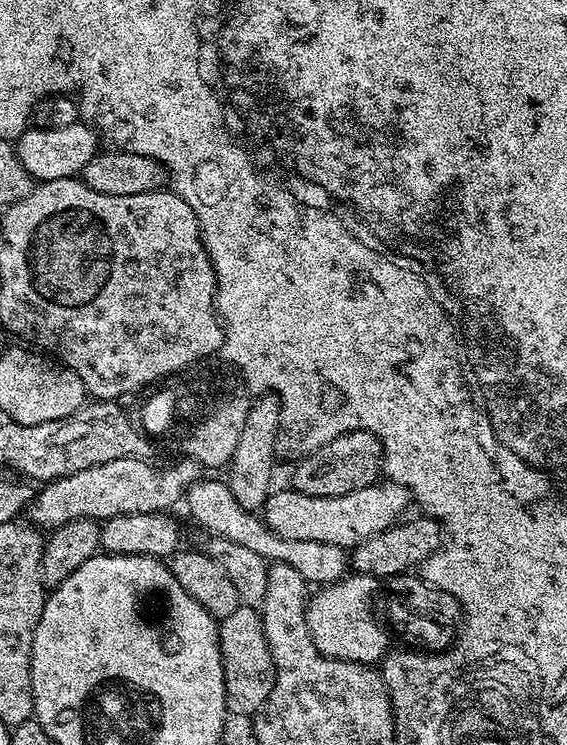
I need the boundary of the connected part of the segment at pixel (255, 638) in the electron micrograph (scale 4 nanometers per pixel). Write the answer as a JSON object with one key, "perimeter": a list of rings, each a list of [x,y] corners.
{"perimeter":[[[241,606],[234,610],[234,614],[230,614],[230,618],[219,621],[218,627],[226,706],[233,717],[251,718],[260,711],[266,698],[270,698],[270,690],[274,690],[276,677],[274,658],[270,658],[262,618],[257,609]]]}

